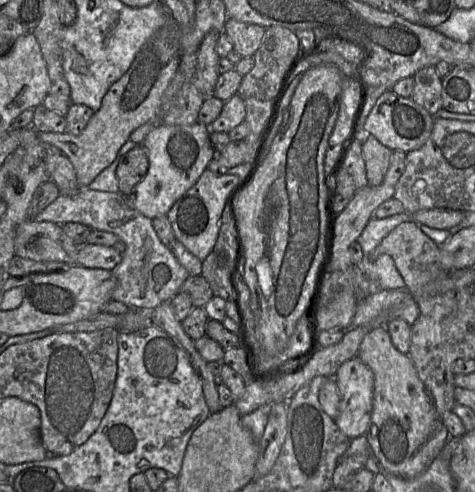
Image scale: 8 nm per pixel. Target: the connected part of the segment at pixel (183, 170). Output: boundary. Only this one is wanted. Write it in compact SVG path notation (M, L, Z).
M200 122L191 125L160 124L150 131L142 143L149 167L144 179L127 197L132 206L150 219L165 216L173 204L197 182L208 163L217 155L209 135L209 127Z

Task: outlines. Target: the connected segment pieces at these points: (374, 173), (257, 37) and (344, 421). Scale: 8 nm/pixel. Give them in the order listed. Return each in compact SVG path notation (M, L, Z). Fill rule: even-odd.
M364 134L361 140L361 149L368 185L378 186L382 183L388 170L392 150L370 134Z
M231 17L225 22L223 31L233 45L233 50L242 58L253 56L260 47L266 28L242 22Z
M358 356L345 361L334 376L340 393L340 414L337 427L350 439L362 436L369 427L374 397L374 374Z

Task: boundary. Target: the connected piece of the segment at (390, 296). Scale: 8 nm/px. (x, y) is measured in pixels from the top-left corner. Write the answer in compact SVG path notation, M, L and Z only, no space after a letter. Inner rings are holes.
M405 287L379 290L357 303L351 324L342 329L343 334L367 324L379 314L389 315L389 320L401 318L412 325L421 313L414 297Z

